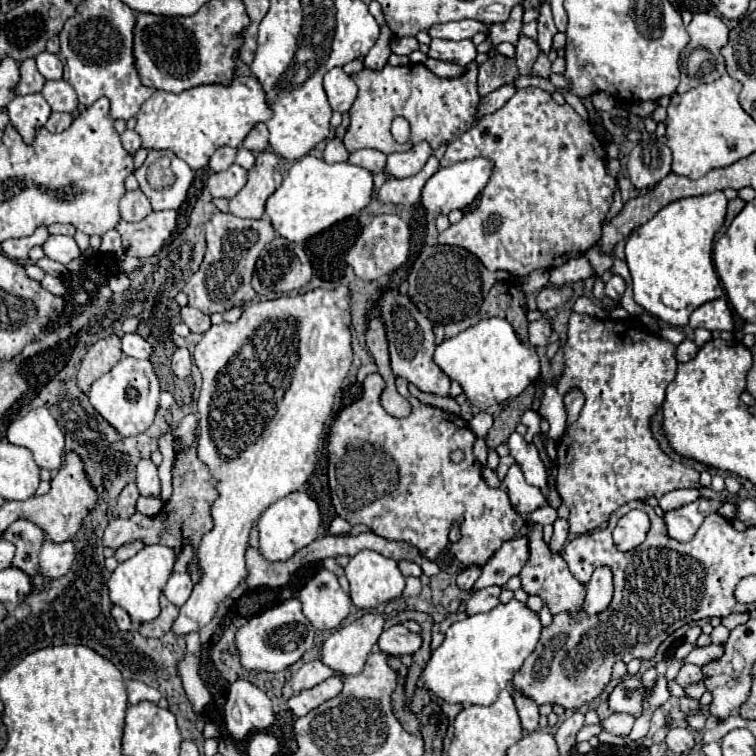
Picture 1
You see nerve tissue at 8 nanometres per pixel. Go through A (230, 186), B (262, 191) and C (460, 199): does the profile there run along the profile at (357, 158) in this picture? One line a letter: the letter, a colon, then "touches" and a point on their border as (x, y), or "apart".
A: apart
B: apart
C: apart

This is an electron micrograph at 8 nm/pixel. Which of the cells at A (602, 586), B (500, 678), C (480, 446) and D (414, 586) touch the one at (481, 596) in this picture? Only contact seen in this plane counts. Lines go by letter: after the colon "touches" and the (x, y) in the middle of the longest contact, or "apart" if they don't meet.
A: apart
B: touches (484, 612)
C: apart
D: apart

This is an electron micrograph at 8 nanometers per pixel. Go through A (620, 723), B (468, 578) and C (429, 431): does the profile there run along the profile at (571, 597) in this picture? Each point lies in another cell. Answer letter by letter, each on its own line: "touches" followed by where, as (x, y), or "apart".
A: apart
B: apart
C: touches (519, 530)

